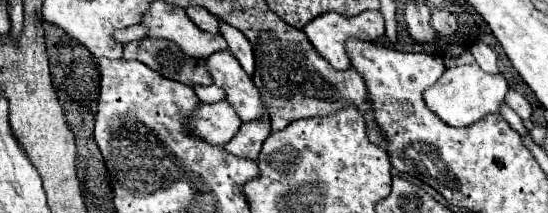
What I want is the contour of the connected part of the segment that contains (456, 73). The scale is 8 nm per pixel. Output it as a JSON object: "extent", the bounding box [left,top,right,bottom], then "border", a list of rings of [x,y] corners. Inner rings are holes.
{"extent":[425,64,509,126],"border":[[[465,64],[447,68],[443,78],[425,92],[427,106],[449,126],[469,126],[489,114],[501,116],[501,104],[509,92],[509,80],[501,74],[487,74],[477,64]]]}

